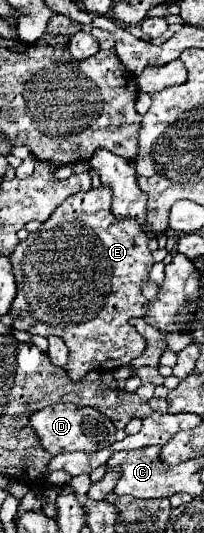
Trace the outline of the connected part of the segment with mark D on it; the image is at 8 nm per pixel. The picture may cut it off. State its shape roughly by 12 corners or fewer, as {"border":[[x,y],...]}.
{"border":[[56,404],[30,426],[50,454],[112,446],[100,410]]}

